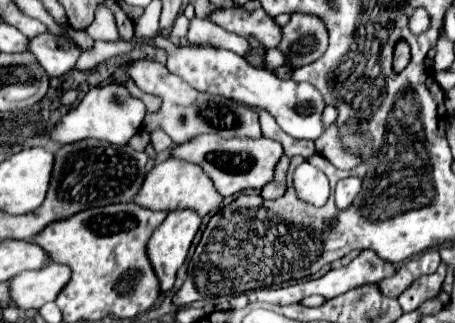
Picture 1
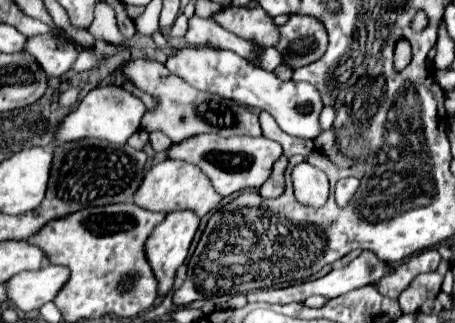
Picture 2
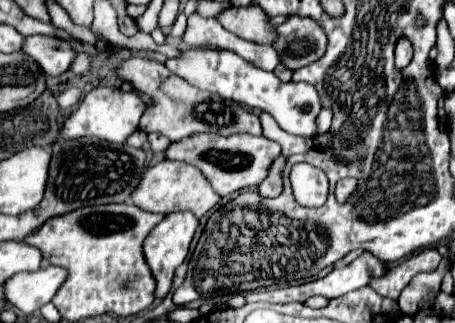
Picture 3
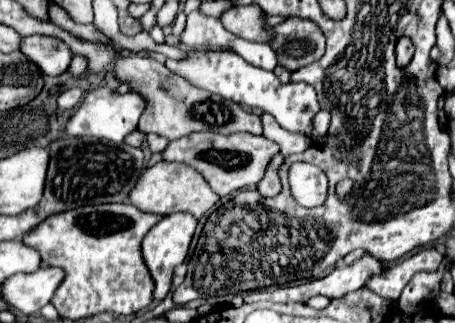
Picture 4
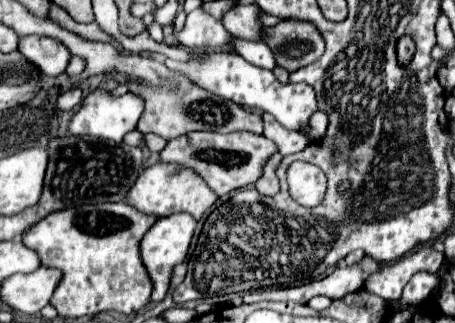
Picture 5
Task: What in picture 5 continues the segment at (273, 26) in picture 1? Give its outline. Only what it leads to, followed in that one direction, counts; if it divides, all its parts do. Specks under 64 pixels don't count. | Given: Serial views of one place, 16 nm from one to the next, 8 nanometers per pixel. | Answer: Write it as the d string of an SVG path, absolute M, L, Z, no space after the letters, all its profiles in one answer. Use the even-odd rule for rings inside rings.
M256 4L250 6L234 6L222 16L222 24L228 32L232 32L238 38L262 42L262 36L266 36L264 24L260 22L260 8Z

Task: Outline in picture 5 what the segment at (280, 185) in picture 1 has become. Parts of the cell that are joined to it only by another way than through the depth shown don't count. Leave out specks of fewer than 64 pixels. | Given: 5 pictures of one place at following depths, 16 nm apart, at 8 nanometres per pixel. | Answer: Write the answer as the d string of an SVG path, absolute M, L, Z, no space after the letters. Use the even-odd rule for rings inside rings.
M280 154L272 156L272 160L268 160L268 168L264 168L264 178L260 178L256 182L256 190L262 196L274 196L274 194L278 194L280 182L278 182L278 176L276 176L276 168L278 168L280 162L282 162Z

